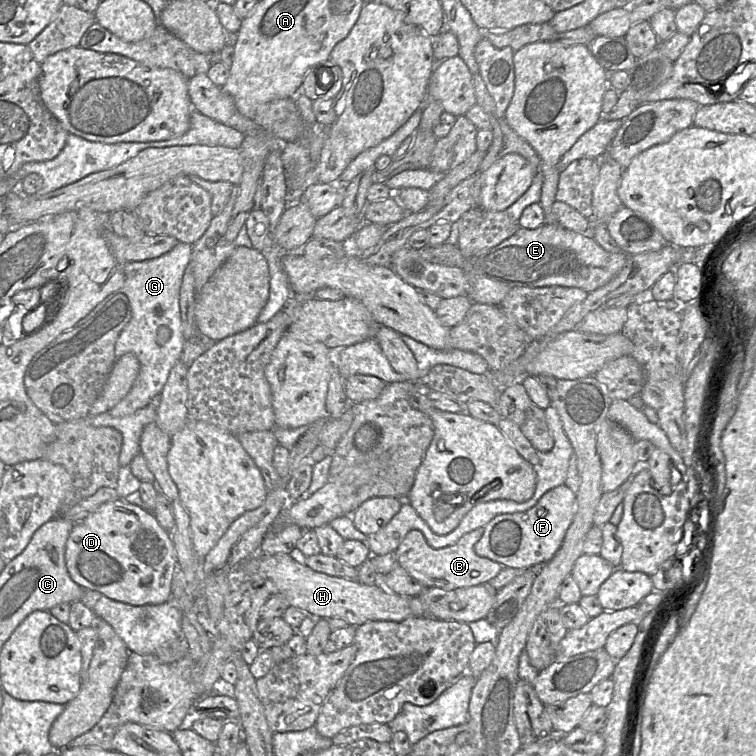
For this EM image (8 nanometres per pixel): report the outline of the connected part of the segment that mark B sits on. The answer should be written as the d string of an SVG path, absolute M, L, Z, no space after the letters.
M477 528L463 535L453 545L434 548L421 531L411 530L395 550L397 565L426 587L452 590L487 584L504 566L475 552L475 544L481 539L483 532L483 528Z

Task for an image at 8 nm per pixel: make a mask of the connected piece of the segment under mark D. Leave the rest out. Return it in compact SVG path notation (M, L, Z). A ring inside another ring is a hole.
M118 497L104 503L83 520L74 523L66 542L65 562L72 580L84 589L133 606L160 605L171 598L177 559L171 533L166 531L152 512Z

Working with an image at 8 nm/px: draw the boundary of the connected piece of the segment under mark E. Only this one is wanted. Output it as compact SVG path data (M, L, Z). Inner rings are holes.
M545 222L536 229L519 227L509 238L495 247L464 255L458 245L447 242L418 249L426 261L458 267L480 278L505 283L511 287L576 287L587 293L609 282L626 264L629 254L603 249L589 233L578 233L557 223Z

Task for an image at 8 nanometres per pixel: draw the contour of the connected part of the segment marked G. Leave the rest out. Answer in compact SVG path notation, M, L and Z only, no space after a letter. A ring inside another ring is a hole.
M178 242L173 249L157 258L121 264L125 274L125 283L118 292L128 298L132 317L115 343L115 359L126 353L132 353L140 363L140 371L128 394L108 411L113 417L131 415L156 401L171 369L181 360L184 338L179 307L180 288L191 252L192 244ZM160 326L166 326L171 331L170 339L163 346L156 342Z

